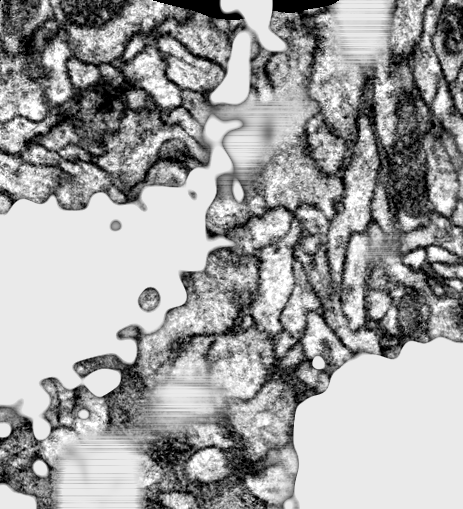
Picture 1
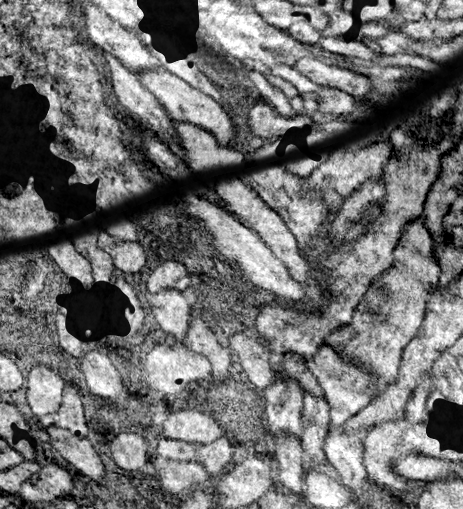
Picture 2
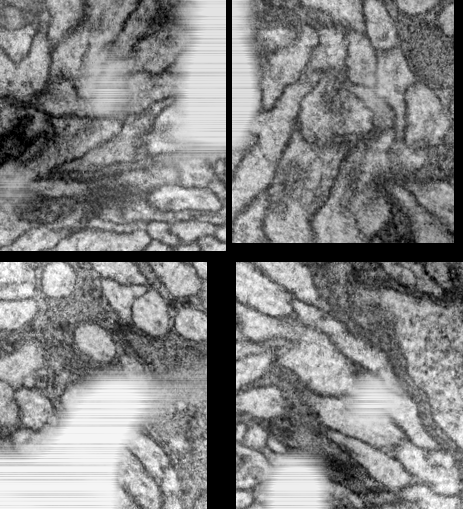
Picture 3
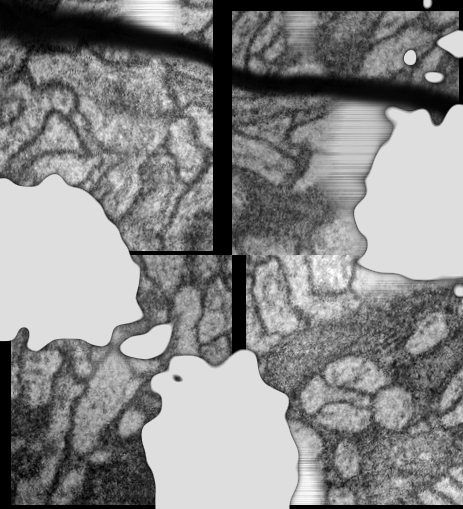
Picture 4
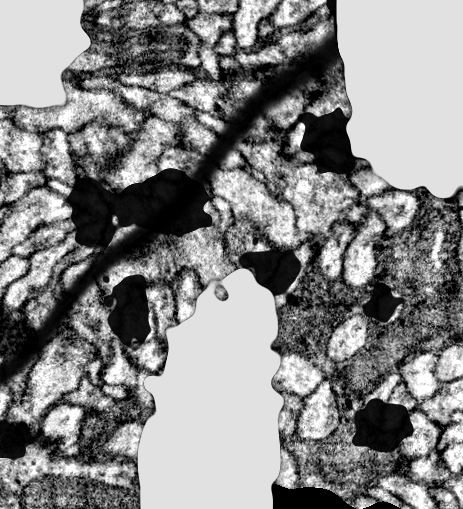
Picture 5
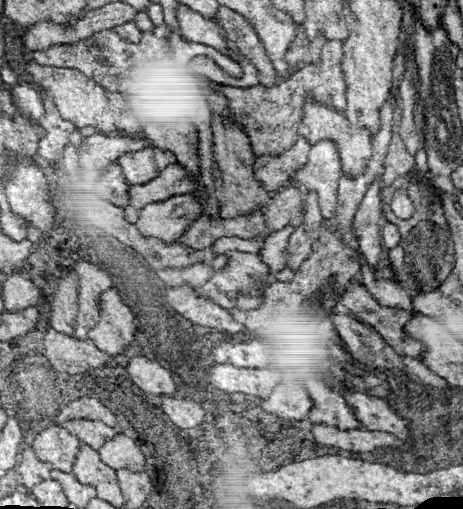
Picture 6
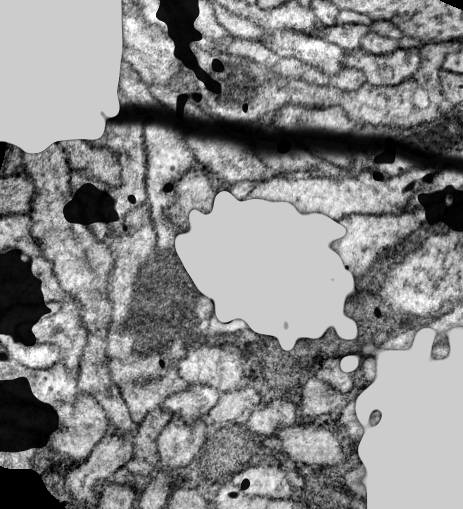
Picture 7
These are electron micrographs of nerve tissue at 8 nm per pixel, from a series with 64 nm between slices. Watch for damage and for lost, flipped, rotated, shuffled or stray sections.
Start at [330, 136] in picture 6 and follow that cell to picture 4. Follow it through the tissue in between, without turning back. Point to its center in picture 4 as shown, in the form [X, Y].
[126, 111]

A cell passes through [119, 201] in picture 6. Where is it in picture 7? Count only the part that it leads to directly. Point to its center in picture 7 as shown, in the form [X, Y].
[145, 458]

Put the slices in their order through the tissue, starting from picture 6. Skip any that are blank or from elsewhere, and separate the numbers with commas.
6, 5, 1, 4, 3, 2, 7

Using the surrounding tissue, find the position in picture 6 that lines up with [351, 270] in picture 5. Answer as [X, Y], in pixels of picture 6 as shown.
[214, 370]

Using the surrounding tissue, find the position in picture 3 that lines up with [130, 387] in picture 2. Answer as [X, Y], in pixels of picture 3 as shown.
[65, 335]

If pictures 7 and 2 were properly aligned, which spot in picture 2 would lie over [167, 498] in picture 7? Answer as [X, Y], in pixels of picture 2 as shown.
[278, 477]

